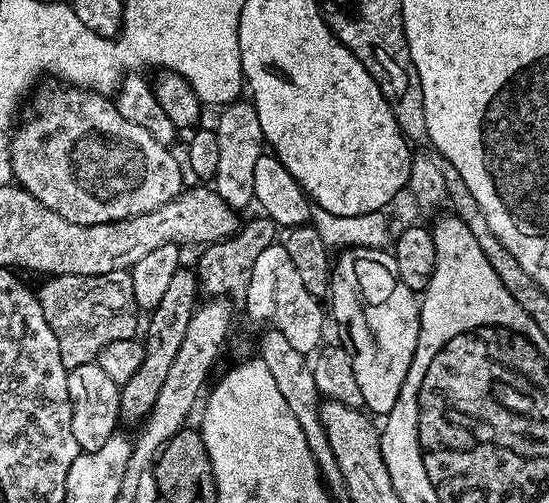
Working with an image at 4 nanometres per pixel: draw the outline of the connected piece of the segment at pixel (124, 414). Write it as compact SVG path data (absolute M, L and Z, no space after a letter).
M180 267L173 273L173 278L168 284L168 291L161 297L161 301L149 313L148 323L146 320L143 334L143 355L141 365L133 376L125 384L120 386L119 423L124 425L138 426L152 411L153 402L161 391L162 382L169 373L177 352L181 349L182 339L185 338L186 326L192 320L192 313L197 306L199 295L198 276L191 268Z

